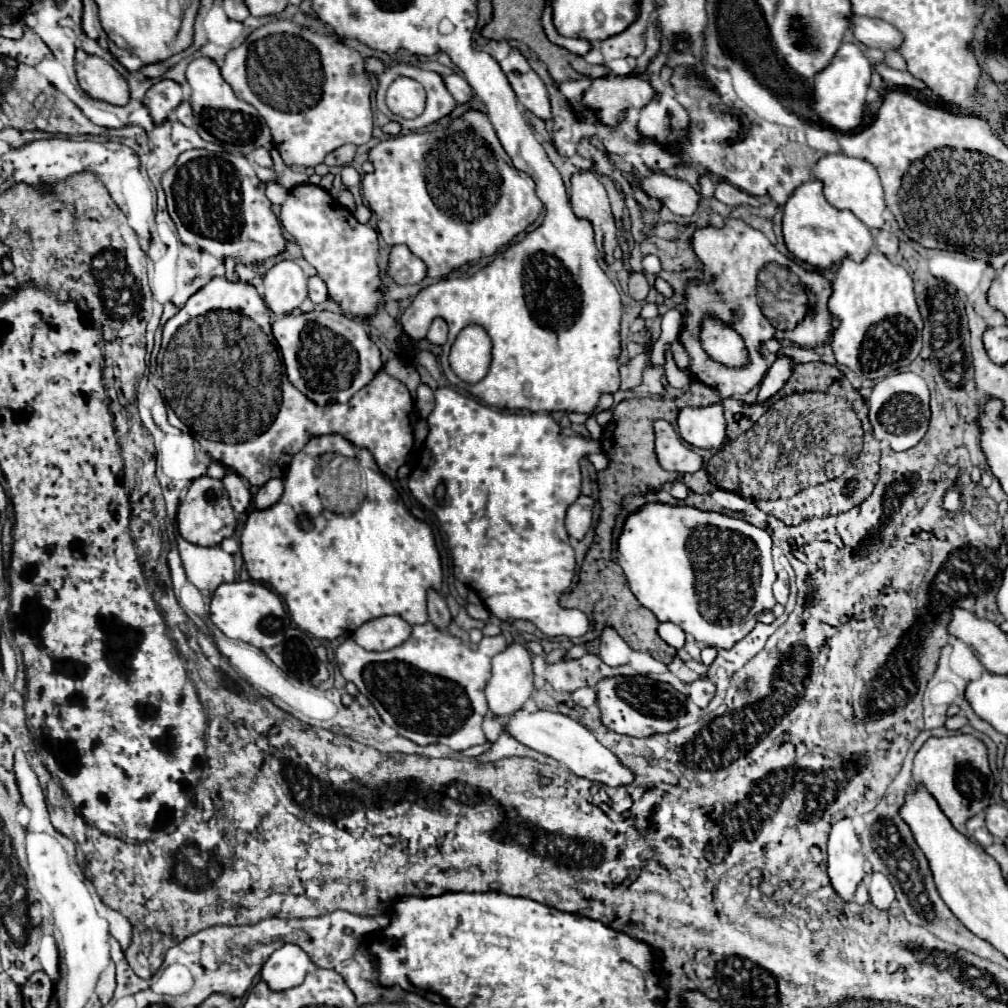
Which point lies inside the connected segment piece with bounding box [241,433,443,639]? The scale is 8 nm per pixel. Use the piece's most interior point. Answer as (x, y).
(335, 573)

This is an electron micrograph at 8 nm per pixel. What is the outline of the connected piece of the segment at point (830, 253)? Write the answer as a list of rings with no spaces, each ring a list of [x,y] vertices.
[[[817,179],[799,185],[783,205],[783,239],[799,261],[817,269],[837,265],[843,257],[861,261],[873,247],[871,231],[851,211],[839,211],[829,205],[823,197],[823,183]]]

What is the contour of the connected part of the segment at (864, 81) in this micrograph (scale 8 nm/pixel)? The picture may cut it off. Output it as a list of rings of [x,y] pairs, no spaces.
[[[843,43],[839,53],[835,55],[835,61],[815,77],[813,111],[839,131],[855,129],[863,117],[865,95],[871,81],[871,73],[873,73],[873,65],[865,57],[863,49],[857,43]]]

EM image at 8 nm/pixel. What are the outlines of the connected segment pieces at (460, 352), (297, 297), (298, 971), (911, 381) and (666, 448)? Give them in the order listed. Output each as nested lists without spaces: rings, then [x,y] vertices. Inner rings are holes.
[[[467,325],[451,345],[451,369],[467,383],[479,383],[491,367],[493,343],[481,325]]]
[[[295,261],[273,265],[263,277],[263,301],[275,315],[287,315],[307,299],[307,275]]]
[[[283,945],[265,961],[265,965],[261,969],[261,981],[265,981],[271,991],[285,991],[285,989],[301,985],[305,975],[309,973],[309,969],[311,969],[311,959],[307,957],[307,953],[303,949],[299,949],[297,945]]]
[[[899,373],[879,379],[871,391],[867,407],[875,437],[879,441],[887,441],[893,451],[907,451],[915,447],[929,427],[929,389],[927,383],[915,373]]]
[[[673,427],[655,429],[655,455],[665,471],[695,473],[703,467],[703,459],[681,439],[677,439]]]

